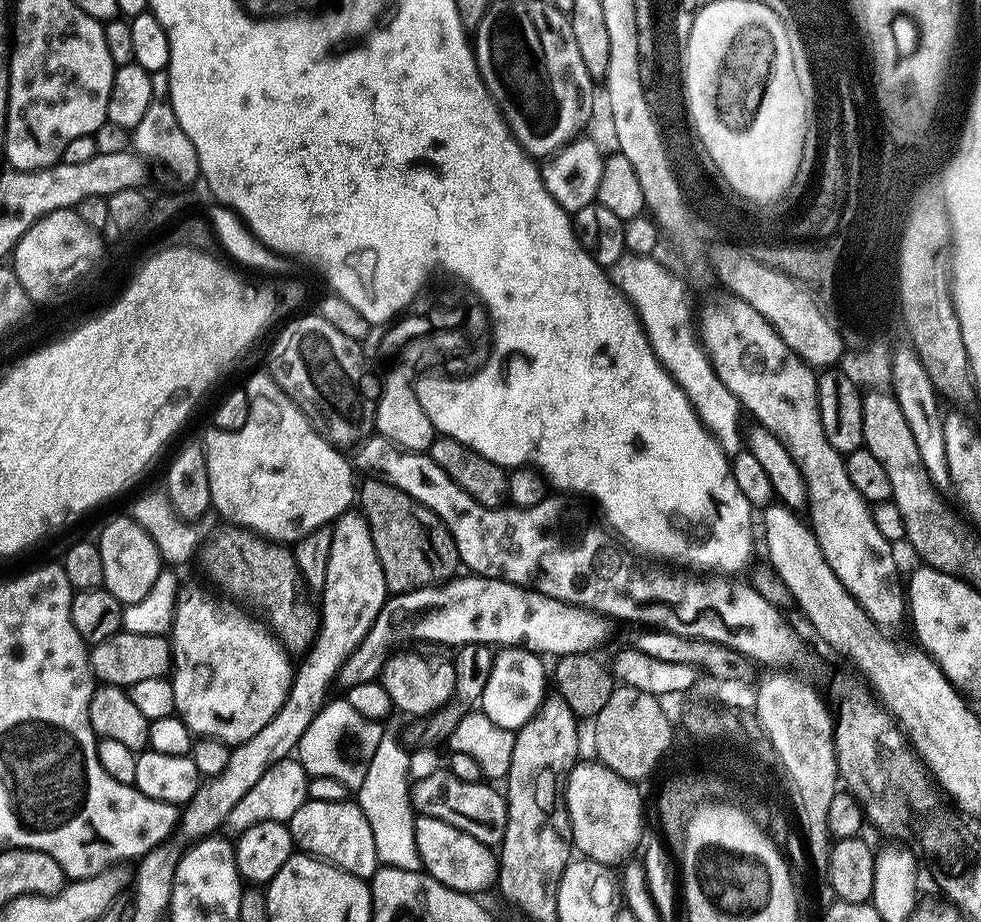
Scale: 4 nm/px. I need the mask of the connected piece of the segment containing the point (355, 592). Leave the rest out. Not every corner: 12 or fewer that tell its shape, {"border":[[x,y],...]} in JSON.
{"border":[[364,513],[331,530],[320,627],[288,698],[183,805],[211,837],[299,745],[390,593]]}

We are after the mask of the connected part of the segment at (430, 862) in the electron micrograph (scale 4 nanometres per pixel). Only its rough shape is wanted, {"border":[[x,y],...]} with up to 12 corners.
{"border":[[417,815],[423,871],[455,892],[498,880],[489,845]]}

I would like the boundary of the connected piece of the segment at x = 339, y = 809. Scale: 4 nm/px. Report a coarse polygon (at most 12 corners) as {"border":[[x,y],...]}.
{"border":[[307,799],[287,821],[301,853],[361,878],[378,861],[359,803]]}

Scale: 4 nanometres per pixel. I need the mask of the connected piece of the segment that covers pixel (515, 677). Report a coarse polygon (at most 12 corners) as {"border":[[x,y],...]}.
{"border":[[523,646],[495,651],[480,710],[516,732],[546,698],[546,672]]}

